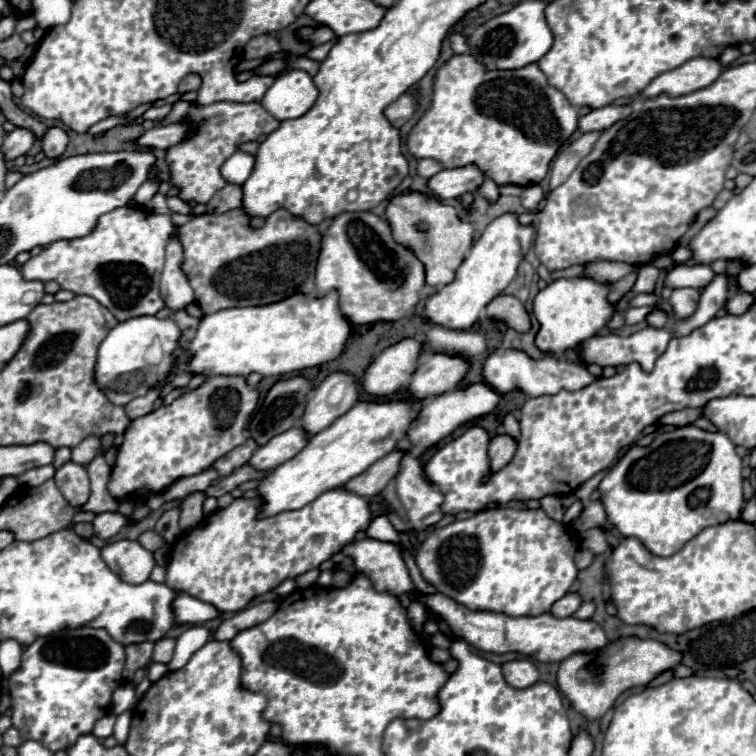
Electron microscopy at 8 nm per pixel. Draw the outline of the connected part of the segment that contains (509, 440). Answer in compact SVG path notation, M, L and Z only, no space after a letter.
M496 434L490 440L490 448L488 448L488 454L492 460L492 470L504 468L512 460L514 452L516 452L516 440L508 434Z

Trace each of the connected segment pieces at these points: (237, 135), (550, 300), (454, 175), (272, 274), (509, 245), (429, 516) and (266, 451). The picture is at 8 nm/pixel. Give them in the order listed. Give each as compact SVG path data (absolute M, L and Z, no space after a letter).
M214 102L210 106L192 106L186 120L200 122L200 132L192 140L170 148L166 160L170 164L170 174L172 174L170 184L182 188L180 198L184 202L194 200L198 204L208 204L208 200L226 186L226 180L220 174L220 166L236 150L238 144L258 140L262 134L264 136L270 134L280 124L270 112L262 108L260 102L250 102L250 104Z
M590 278L554 280L534 298L534 316L540 322L536 344L544 354L560 356L566 350L578 350L578 344L596 335L612 316L612 304L606 300L610 284L596 284Z
M474 166L440 170L428 180L428 190L438 200L448 200L460 196L462 192L474 192L484 180L486 180L484 172Z
M234 208L224 214L202 214L176 228L176 238L184 248L182 270L196 294L196 304L204 314L214 314L218 310L234 306L264 306L280 302L294 294L314 294L314 262L320 254L322 234L316 226L298 216L292 216L284 208L272 212L260 228L252 226L250 216L244 212L244 208Z
M504 214L490 222L480 240L470 248L468 256L456 270L454 280L442 286L434 296L426 300L420 318L424 322L440 324L452 330L470 330L478 322L480 312L496 296L500 296L516 276L516 268L522 262L524 254L528 252L534 234L536 234L534 226L532 224L522 226L514 214Z
M400 438L396 450L404 452L400 460L400 468L396 474L396 492L400 502L408 512L408 520L414 530L428 528L436 524L444 514L440 510L442 494L424 478L422 466L416 454L410 450L406 438Z
M290 428L278 436L274 436L268 444L260 446L258 452L250 458L250 466L260 472L274 470L278 464L294 458L306 446L306 432L302 428Z

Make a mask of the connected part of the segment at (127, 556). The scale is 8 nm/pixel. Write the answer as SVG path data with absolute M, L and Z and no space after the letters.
M118 540L102 548L102 558L108 568L128 584L142 584L150 578L154 556L136 540Z

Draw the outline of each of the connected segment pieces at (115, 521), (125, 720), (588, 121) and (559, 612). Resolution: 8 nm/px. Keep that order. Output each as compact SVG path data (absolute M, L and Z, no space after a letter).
M112 512L98 514L96 520L92 522L94 524L94 534L102 540L110 540L112 536L116 536L120 532L124 522L126 522L126 518L122 514L112 514Z
M124 712L118 716L116 726L114 726L114 738L118 740L118 744L126 744L128 732L130 732L130 720L132 720L130 712Z
M604 106L598 110L592 110L590 114L580 118L580 130L582 132L602 132L606 128L610 128L614 122L630 116L632 108L630 106Z
M566 594L562 600L558 600L554 604L550 614L556 616L556 618L566 618L566 616L572 616L578 610L580 604L582 604L582 600L580 600L578 594Z

